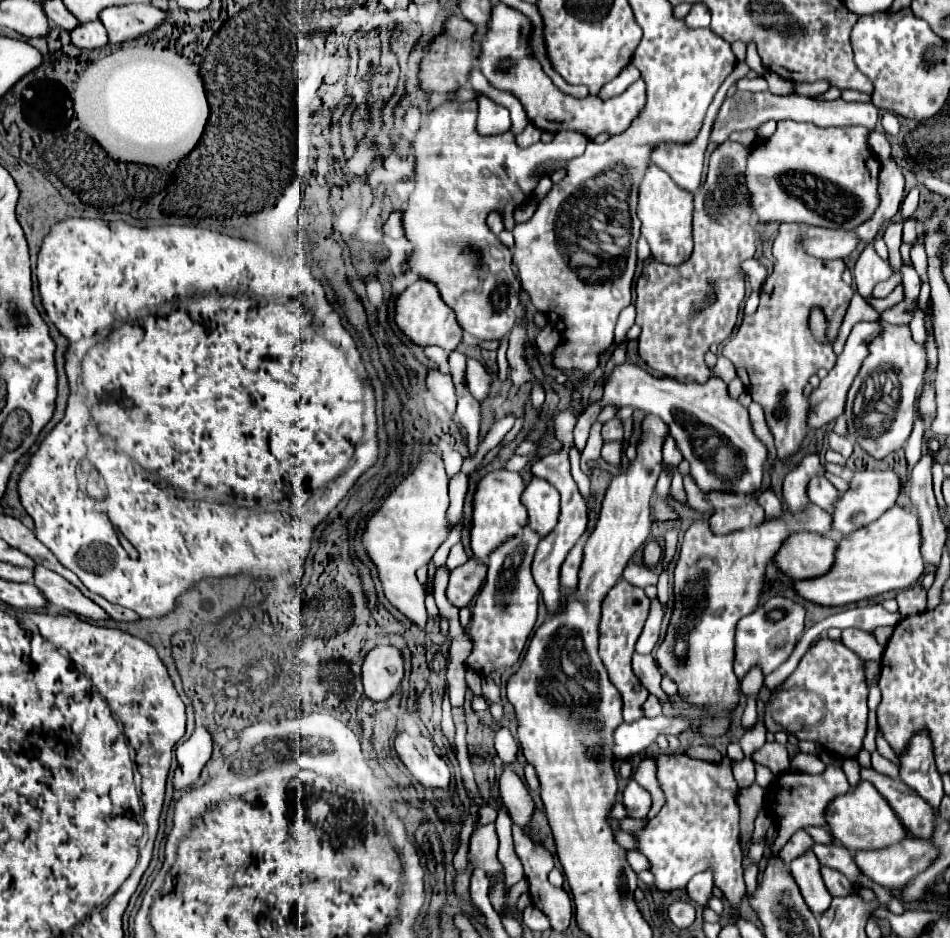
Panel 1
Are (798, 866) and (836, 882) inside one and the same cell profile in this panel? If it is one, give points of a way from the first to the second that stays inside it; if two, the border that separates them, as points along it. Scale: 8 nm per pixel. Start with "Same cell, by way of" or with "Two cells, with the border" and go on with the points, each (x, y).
Two cells, with the border (820, 867), (820, 873), (823, 882), (825, 883), (825, 888), (827, 888), (829, 894), (831, 894), (833, 898)

